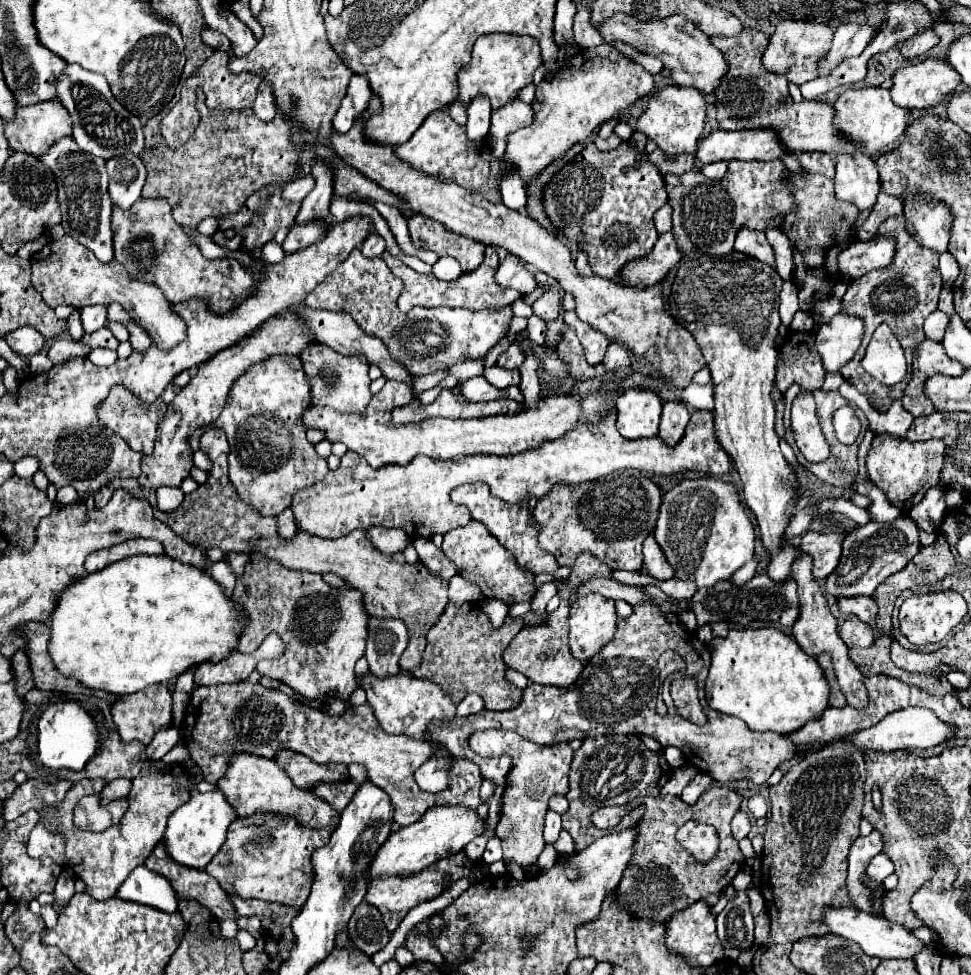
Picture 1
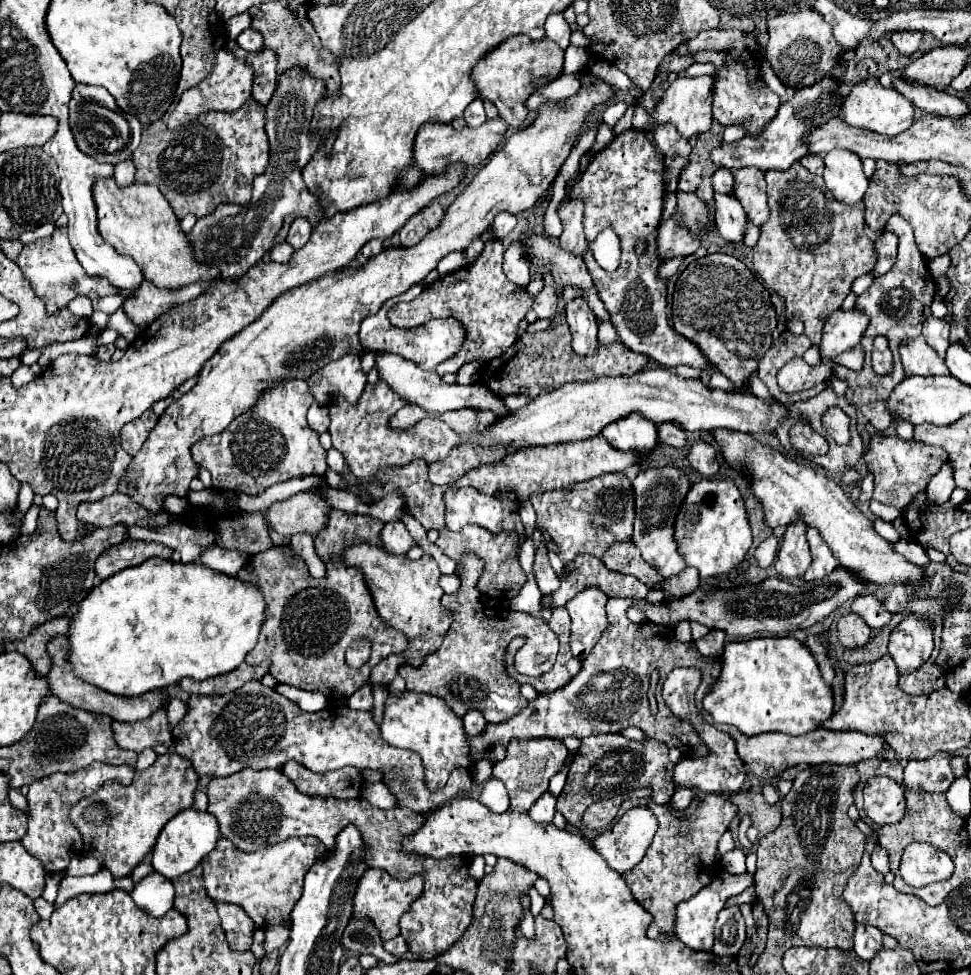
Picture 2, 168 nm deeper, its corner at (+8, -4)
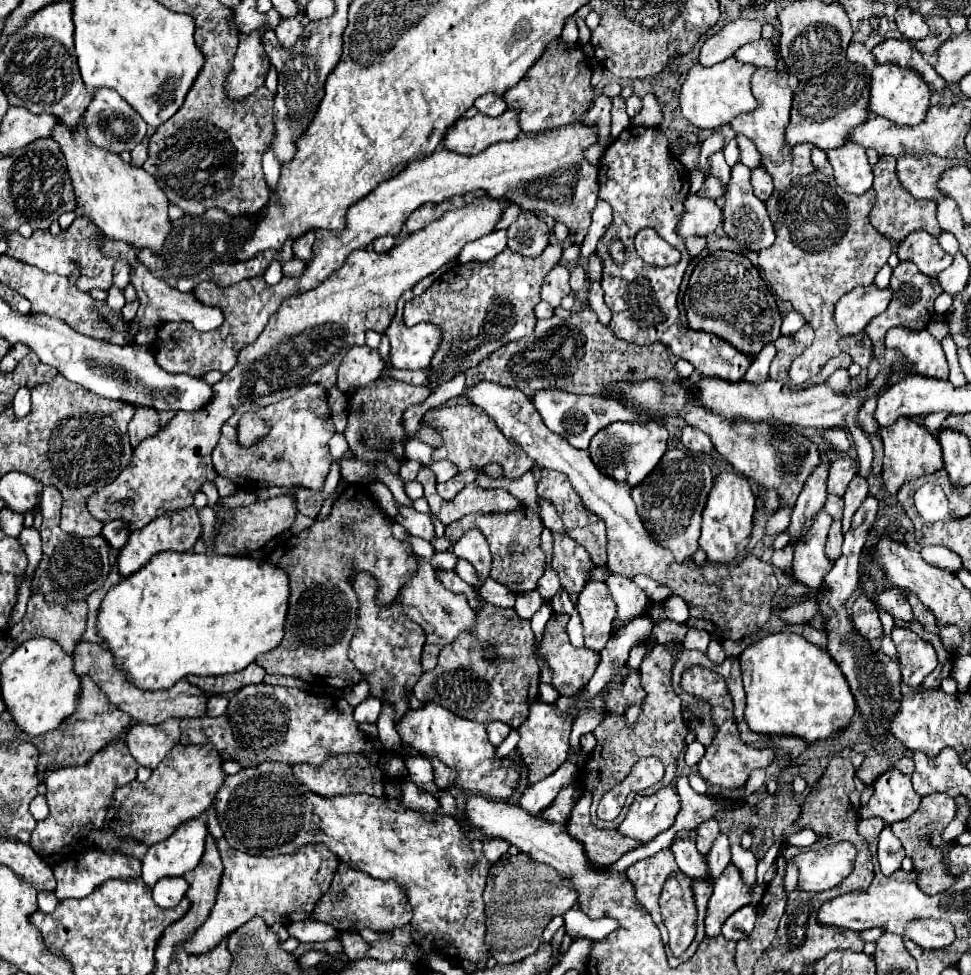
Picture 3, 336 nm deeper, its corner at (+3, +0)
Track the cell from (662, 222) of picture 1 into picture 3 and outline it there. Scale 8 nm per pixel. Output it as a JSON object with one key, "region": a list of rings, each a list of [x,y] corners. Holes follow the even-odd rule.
{"region":[[[734,58],[718,62],[716,66],[692,66],[684,86],[680,90],[680,112],[682,116],[701,129],[716,129],[728,124],[734,116],[754,110],[756,98],[750,92],[750,76],[756,70],[752,64],[742,64]]]}

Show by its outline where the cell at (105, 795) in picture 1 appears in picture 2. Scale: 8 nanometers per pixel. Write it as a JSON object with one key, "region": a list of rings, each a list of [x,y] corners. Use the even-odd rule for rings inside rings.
{"region":[[[89,764],[87,768],[81,768],[77,772],[57,772],[53,776],[47,776],[43,780],[37,780],[29,786],[29,804],[31,804],[31,830],[27,830],[21,843],[25,849],[41,860],[47,872],[59,872],[69,866],[69,858],[79,854],[83,850],[83,836],[69,820],[69,810],[79,800],[91,796],[99,786],[103,786],[105,780],[121,780],[123,784],[129,784],[133,780],[131,766],[111,766],[111,764]]]}

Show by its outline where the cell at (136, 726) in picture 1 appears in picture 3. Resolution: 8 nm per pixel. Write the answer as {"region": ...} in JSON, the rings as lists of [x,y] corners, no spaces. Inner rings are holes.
{"region":[[[168,718],[160,726],[136,722],[128,734],[126,744],[130,754],[138,764],[156,768],[160,760],[178,744],[180,740],[180,718]]]}

